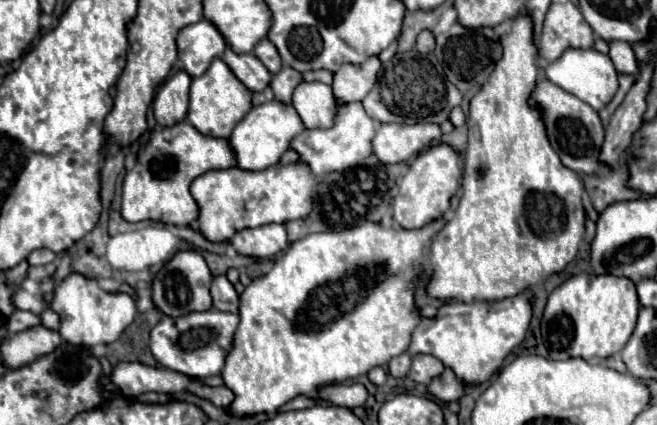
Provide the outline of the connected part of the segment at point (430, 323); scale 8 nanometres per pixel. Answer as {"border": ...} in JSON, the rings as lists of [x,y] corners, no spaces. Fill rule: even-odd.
{"border":[[[531,292],[505,298],[499,302],[449,302],[439,308],[435,318],[423,318],[413,330],[411,354],[423,352],[439,358],[451,368],[457,380],[471,388],[479,386],[503,366],[505,358],[517,348],[531,320]]]}

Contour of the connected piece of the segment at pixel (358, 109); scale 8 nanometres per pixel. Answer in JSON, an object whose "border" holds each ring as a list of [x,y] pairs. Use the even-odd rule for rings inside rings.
{"border":[[[361,102],[345,104],[335,112],[335,122],[331,128],[303,130],[299,136],[291,140],[291,150],[299,154],[299,160],[305,162],[315,176],[327,172],[341,172],[351,166],[357,166],[371,154],[371,138],[373,138],[373,120],[365,114]]]}

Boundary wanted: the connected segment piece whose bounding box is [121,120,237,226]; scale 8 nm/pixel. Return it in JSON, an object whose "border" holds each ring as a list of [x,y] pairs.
{"border":[[[187,120],[171,128],[159,128],[151,134],[133,170],[125,176],[121,216],[127,222],[155,220],[173,226],[189,226],[197,220],[197,204],[189,192],[191,180],[209,170],[227,170],[235,164],[233,152],[229,152],[229,140],[201,136]]]}

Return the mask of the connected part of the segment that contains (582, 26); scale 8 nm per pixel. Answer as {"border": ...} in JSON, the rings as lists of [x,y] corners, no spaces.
{"border":[[[551,4],[539,38],[539,54],[555,62],[569,48],[593,48],[593,30],[575,4]]]}

